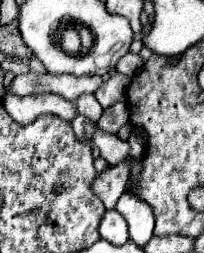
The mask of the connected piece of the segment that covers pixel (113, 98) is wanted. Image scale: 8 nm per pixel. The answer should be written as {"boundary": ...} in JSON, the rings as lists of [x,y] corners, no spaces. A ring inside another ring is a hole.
{"boundary":[[[116,71],[116,73],[110,75],[110,79],[108,79],[106,83],[100,85],[100,89],[98,89],[94,95],[96,95],[98,103],[106,109],[106,107],[110,107],[112,103],[124,99],[124,93],[126,93],[128,83],[130,83],[130,77],[126,77],[126,75],[122,75],[122,73]]]}

